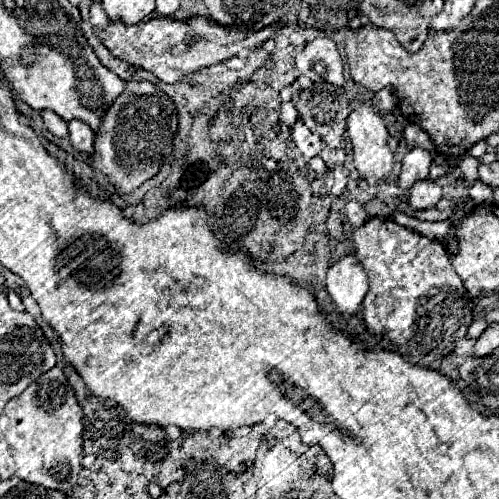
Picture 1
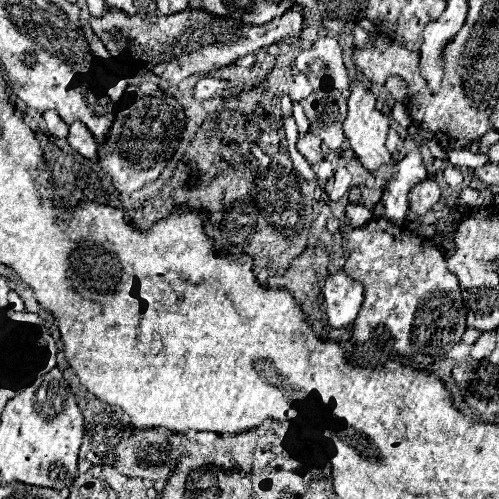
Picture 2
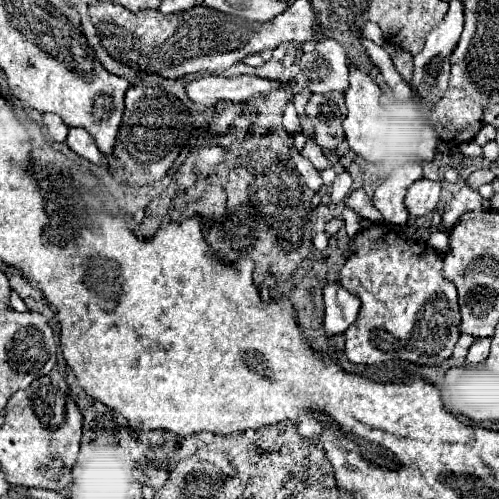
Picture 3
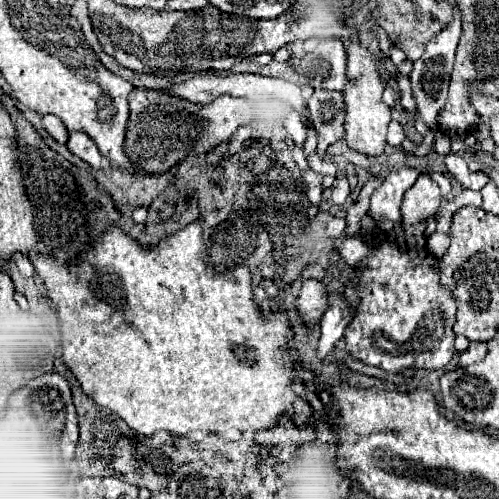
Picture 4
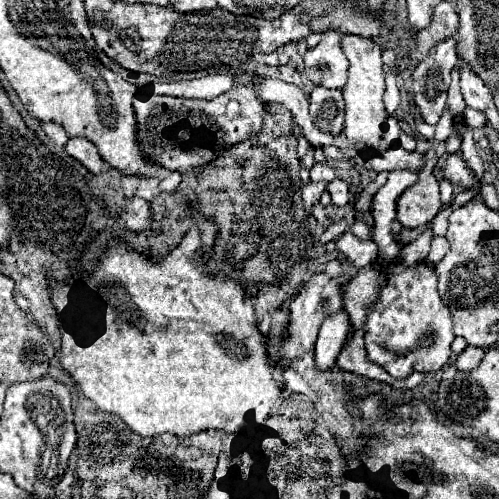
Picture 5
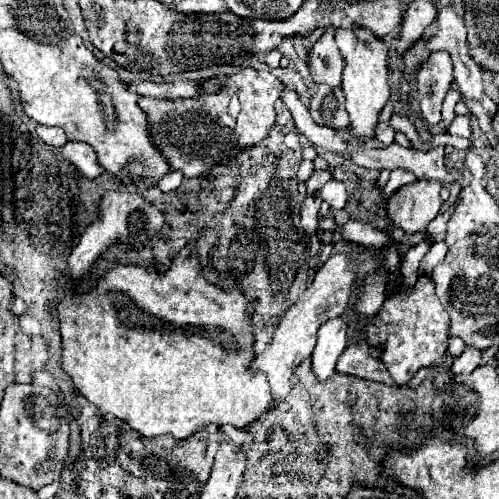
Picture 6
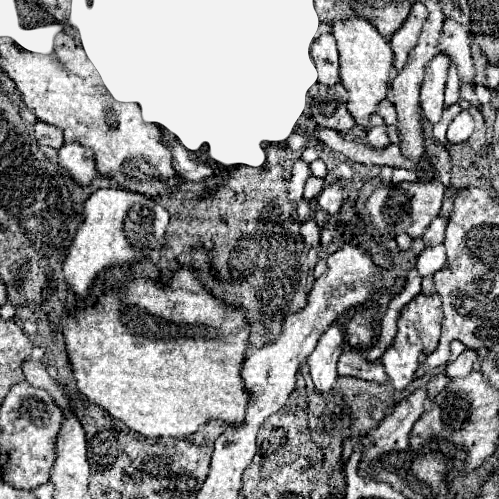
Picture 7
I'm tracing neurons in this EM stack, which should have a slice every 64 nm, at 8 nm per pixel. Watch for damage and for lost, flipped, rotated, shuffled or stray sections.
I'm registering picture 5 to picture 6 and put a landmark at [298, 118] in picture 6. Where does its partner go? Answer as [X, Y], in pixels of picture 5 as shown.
[298, 118]

